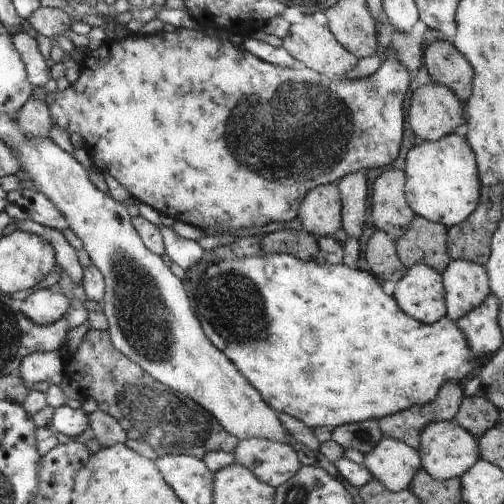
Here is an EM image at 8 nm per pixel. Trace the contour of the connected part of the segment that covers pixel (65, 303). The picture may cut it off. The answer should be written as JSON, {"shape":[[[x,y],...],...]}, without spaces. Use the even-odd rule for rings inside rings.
{"shape":[[[56,285],[48,289],[34,290],[17,305],[22,314],[33,320],[34,324],[48,326],[60,320],[68,312],[70,300],[60,292]]]}

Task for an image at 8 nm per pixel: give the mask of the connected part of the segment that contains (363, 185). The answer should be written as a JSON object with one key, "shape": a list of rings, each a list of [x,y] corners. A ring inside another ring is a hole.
{"shape":[[[358,170],[344,176],[337,183],[342,198],[342,224],[348,238],[358,240],[362,236],[366,220],[366,198],[368,196],[367,172]]]}

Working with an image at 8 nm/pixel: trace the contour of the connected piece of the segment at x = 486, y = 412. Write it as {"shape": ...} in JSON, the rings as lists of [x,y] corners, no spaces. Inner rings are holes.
{"shape":[[[464,397],[454,422],[467,430],[475,439],[498,423],[500,410],[486,398]]]}

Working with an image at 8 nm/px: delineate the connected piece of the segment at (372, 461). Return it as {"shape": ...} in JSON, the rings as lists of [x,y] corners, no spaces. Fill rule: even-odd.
{"shape":[[[386,438],[364,455],[363,465],[392,492],[406,490],[421,469],[419,452],[405,442]]]}

